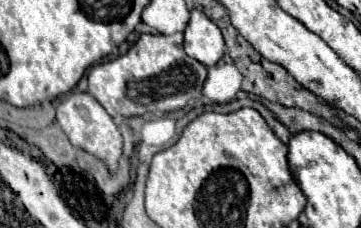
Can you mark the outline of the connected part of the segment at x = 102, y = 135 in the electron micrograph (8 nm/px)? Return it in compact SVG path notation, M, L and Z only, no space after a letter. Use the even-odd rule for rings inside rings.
M83 92L67 94L63 102L57 106L57 124L61 126L61 130L65 132L65 136L75 148L81 148L93 154L95 158L99 158L109 168L109 174L117 172L119 158L123 154L123 138L113 118L105 112L105 108L91 94L83 94Z

